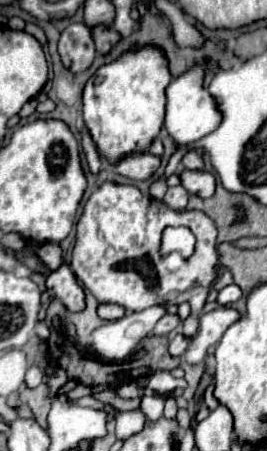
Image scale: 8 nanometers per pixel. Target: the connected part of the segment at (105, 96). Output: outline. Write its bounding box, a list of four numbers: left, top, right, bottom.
[83,46,171,162]

